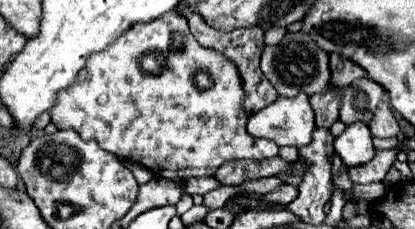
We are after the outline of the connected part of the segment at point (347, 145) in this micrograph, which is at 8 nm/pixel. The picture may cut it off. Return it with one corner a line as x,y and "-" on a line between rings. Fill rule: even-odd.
364,122
350,124
334,142
336,154
342,158
346,166
366,164
374,156
372,134

